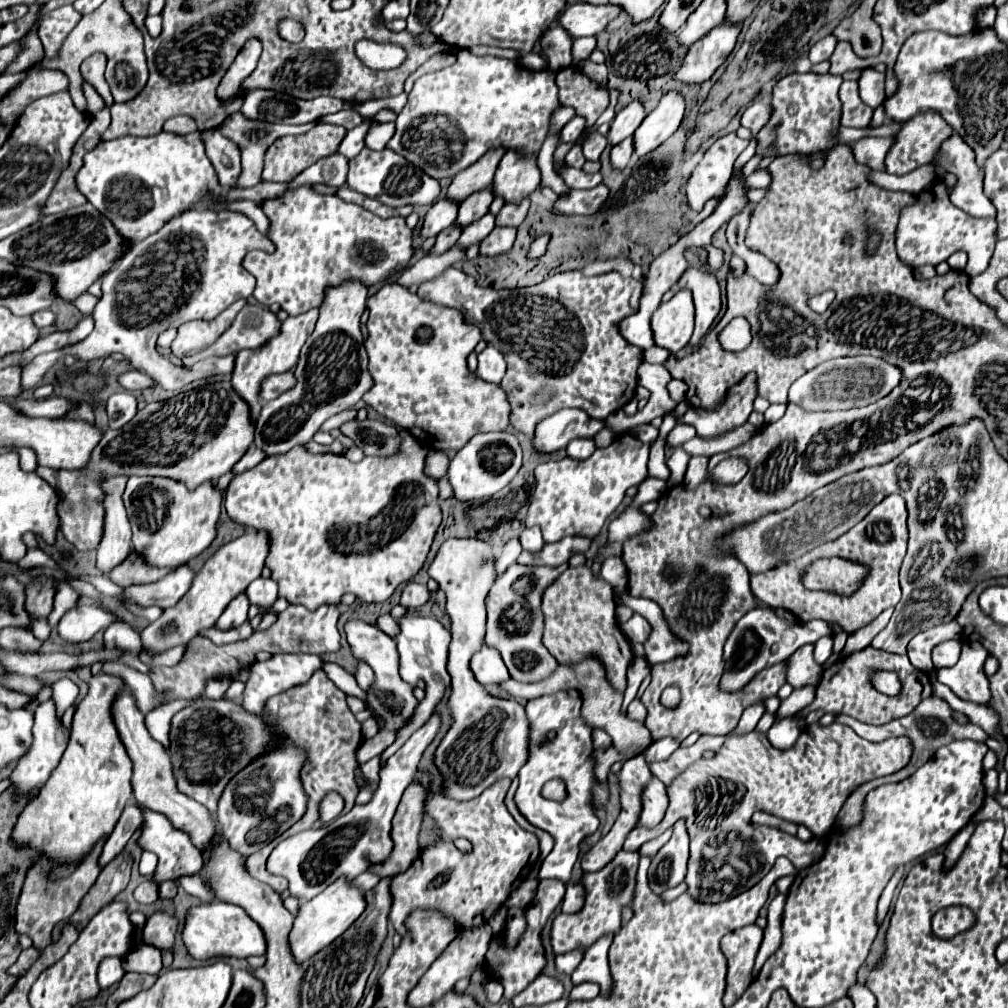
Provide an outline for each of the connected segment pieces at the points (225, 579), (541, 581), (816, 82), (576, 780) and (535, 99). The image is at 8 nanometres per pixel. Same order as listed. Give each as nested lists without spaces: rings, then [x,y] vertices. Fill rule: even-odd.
[[[250,531],[242,537],[222,545],[196,573],[194,585],[190,587],[190,593],[178,601],[178,605],[166,609],[162,617],[154,623],[150,623],[140,635],[142,645],[150,649],[152,653],[162,653],[166,649],[172,649],[176,645],[190,643],[202,629],[210,629],[216,625],[218,617],[226,609],[226,605],[242,591],[246,589],[256,577],[260,577],[264,559],[270,551],[270,535],[266,531]]]
[[[512,563],[506,569],[506,573],[498,581],[494,581],[486,597],[486,609],[488,609],[486,643],[500,651],[506,667],[510,669],[512,679],[516,681],[522,683],[540,681],[542,677],[548,677],[556,669],[558,661],[542,645],[540,599],[544,589],[566,569],[568,563],[558,567],[528,567],[528,565]]]
[[[830,73],[826,75],[786,75],[782,77],[774,89],[772,89],[772,115],[768,123],[754,135],[758,141],[756,155],[772,157],[772,155],[802,155],[808,159],[808,165],[812,169],[820,169],[824,165],[824,159],[830,149],[836,145],[842,145],[838,139],[838,127],[840,127],[840,115],[842,115],[842,103],[838,97],[838,89],[842,85],[842,77],[834,77]]]
[[[558,691],[554,695],[536,697],[526,703],[526,715],[530,721],[530,757],[526,765],[518,773],[518,791],[516,805],[520,813],[536,827],[548,831],[554,837],[554,849],[542,861],[538,877],[554,877],[564,881],[566,895],[562,901],[562,912],[576,913],[584,905],[584,889],[582,883],[568,883],[572,867],[578,859],[578,845],[586,835],[592,835],[598,829],[598,817],[590,805],[592,787],[594,787],[594,761],[590,761],[592,745],[592,727],[586,725],[580,717],[582,695],[580,691]],[[548,779],[562,779],[568,789],[568,797],[564,801],[550,801],[540,795],[540,787]]]
[[[460,49],[458,61],[452,67],[428,73],[414,83],[414,89],[408,95],[408,103],[396,119],[396,133],[388,147],[434,179],[454,177],[462,169],[476,163],[486,151],[496,147],[538,153],[550,127],[550,115],[556,107],[560,107],[554,77],[556,71],[552,69],[532,73],[520,65],[514,65],[514,61],[498,59],[492,55],[476,57]]]

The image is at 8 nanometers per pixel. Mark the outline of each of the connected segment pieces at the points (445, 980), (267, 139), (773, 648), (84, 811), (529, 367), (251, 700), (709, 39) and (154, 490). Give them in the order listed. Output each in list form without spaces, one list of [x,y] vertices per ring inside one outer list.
[[[488,923],[480,925],[480,927],[474,927],[474,929],[464,929],[450,945],[448,949],[442,953],[442,957],[438,957],[432,967],[422,975],[422,979],[418,981],[418,985],[410,991],[408,995],[408,1005],[412,1007],[426,1007],[434,1001],[438,1001],[444,993],[448,993],[454,983],[466,975],[472,975],[474,969],[478,965],[484,963],[484,955],[488,951],[488,945],[490,945],[490,939],[492,939],[492,929]]]
[[[234,113],[230,115],[218,129],[224,137],[228,137],[230,141],[234,141],[240,149],[242,149],[242,177],[238,177],[238,185],[234,185],[236,189],[246,189],[246,187],[254,187],[258,185],[262,179],[262,165],[264,165],[264,153],[266,149],[278,139],[278,137],[284,137],[284,135],[302,135],[306,131],[310,131],[318,121],[312,121],[312,123],[306,123],[306,125],[296,125],[296,127],[290,127],[290,125],[274,125],[274,123],[266,123],[266,121],[250,121],[246,117],[242,117],[242,113]]]
[[[758,607],[748,611],[732,629],[726,645],[724,645],[724,661],[726,661],[726,673],[722,677],[720,687],[728,693],[742,689],[758,671],[784,661],[784,657],[790,657],[798,647],[806,643],[816,643],[824,635],[832,635],[836,631],[842,631],[838,625],[826,623],[826,621],[796,621],[790,623],[782,617],[776,615],[774,609],[768,607]]]
[[[102,673],[94,675],[88,687],[88,695],[76,705],[70,743],[58,767],[44,783],[38,797],[30,799],[12,833],[14,843],[42,849],[44,857],[52,857],[58,877],[70,875],[94,843],[112,833],[122,809],[132,799],[132,761],[112,717],[112,705],[124,691],[124,681]]]
[[[448,267],[432,281],[424,281],[418,287],[418,295],[424,301],[434,301],[444,307],[460,309],[466,321],[482,329],[482,339],[494,345],[506,359],[508,371],[500,381],[510,401],[510,425],[524,433],[534,435],[534,427],[540,419],[556,413],[564,407],[576,407],[586,411],[594,419],[606,419],[610,413],[624,407],[638,385],[638,367],[642,363],[642,349],[630,345],[618,333],[618,321],[638,311],[642,283],[620,273],[604,273],[584,277],[580,271],[556,273],[546,281],[524,289],[484,289],[462,271]]]
[[[278,653],[272,655],[270,659],[262,661],[262,663],[254,663],[250,667],[250,679],[246,681],[246,689],[244,689],[244,701],[242,707],[250,713],[262,713],[264,711],[264,701],[272,695],[278,695],[286,689],[292,689],[296,685],[304,685],[314,671],[322,669],[324,661],[318,655],[313,654],[286,654]]]
[[[724,21],[722,25],[716,25],[710,33],[700,37],[690,47],[690,51],[684,57],[684,63],[674,79],[680,83],[686,83],[686,85],[696,85],[696,83],[708,81],[714,75],[714,71],[732,53],[740,29],[742,29],[742,23]]]
[[[130,477],[124,491],[124,505],[132,525],[132,547],[156,567],[178,567],[198,557],[216,537],[216,523],[220,517],[224,493],[216,487],[216,481],[206,481],[190,491],[182,481],[168,477]]]

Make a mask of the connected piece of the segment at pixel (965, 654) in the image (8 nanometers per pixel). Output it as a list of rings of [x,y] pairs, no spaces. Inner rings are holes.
[[[962,641],[960,661],[950,669],[938,671],[938,681],[948,685],[960,699],[972,703],[988,703],[990,687],[984,675],[984,661],[988,651],[978,641]]]

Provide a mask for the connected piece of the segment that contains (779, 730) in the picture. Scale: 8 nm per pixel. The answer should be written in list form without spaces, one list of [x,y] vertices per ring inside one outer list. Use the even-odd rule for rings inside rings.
[[[798,715],[782,717],[782,719],[776,719],[776,723],[770,727],[766,735],[776,749],[790,749],[804,727],[806,727],[804,717],[798,717]]]

